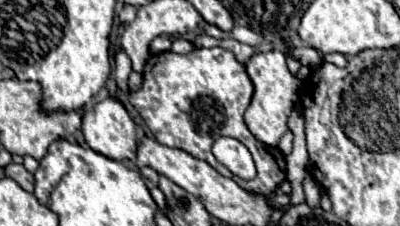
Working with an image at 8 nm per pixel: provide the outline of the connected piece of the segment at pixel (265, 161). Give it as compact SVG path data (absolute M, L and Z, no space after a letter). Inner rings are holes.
M196 48L190 54L160 52L148 58L142 76L142 88L130 94L130 104L138 110L158 142L206 160L222 176L234 180L238 186L250 192L270 194L280 182L286 180L284 154L278 148L256 140L244 124L244 112L250 104L254 86L246 74L244 64L240 64L232 52L224 48ZM220 136L236 138L252 152L258 168L258 176L254 180L238 180L214 158L210 146Z

